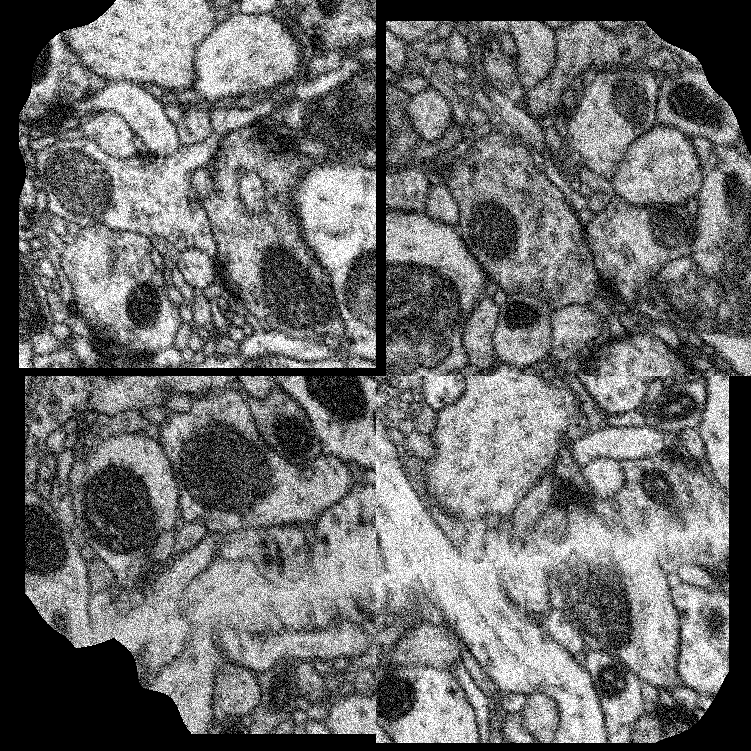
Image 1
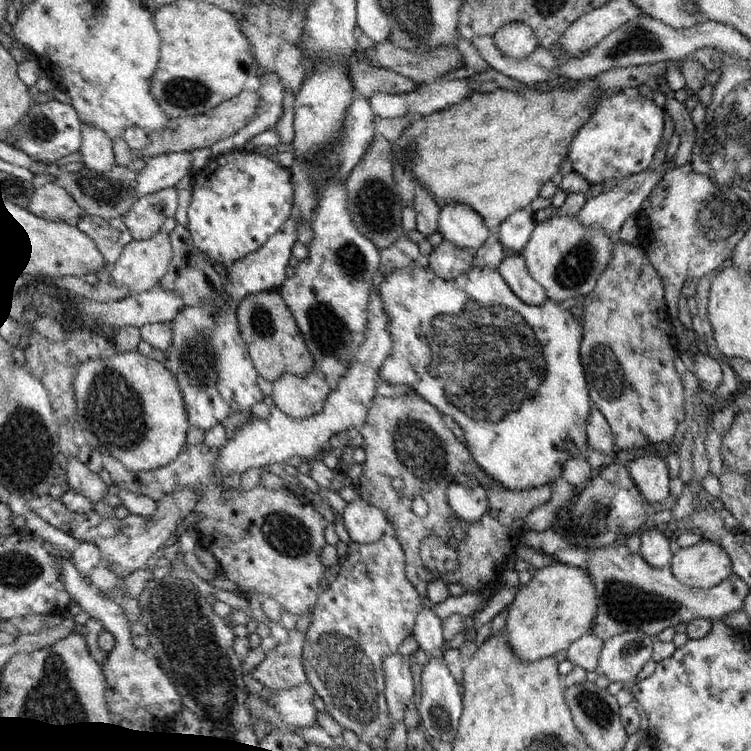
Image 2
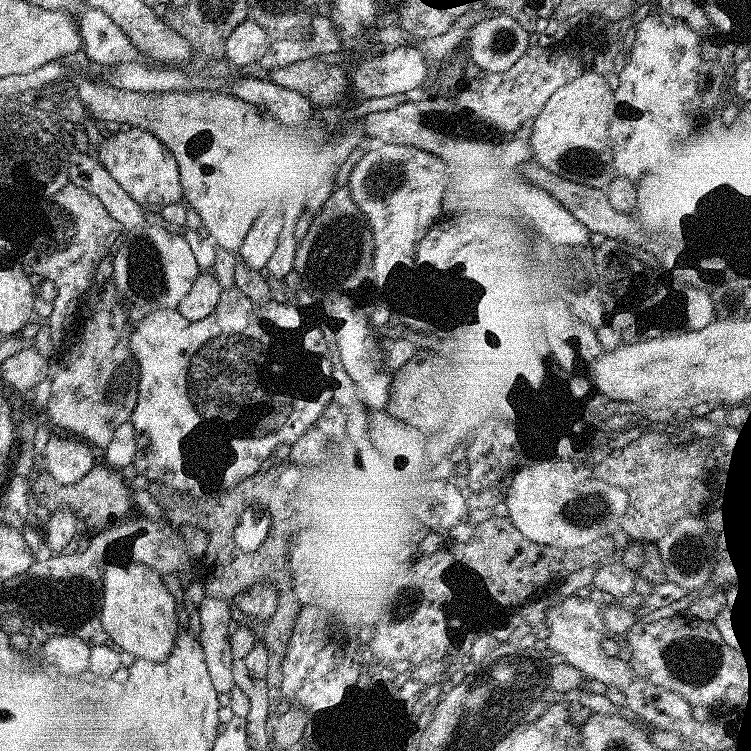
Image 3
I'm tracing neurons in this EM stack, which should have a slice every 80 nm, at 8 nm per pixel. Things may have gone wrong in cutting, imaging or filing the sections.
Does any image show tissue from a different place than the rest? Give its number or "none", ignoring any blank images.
none

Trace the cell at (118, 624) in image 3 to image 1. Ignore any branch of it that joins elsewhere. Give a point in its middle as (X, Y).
(241, 54)

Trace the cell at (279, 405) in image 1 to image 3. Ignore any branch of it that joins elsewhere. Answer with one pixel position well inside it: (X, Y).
(422, 396)

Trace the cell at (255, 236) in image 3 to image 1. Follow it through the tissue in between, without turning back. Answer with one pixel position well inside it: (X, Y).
(441, 386)

